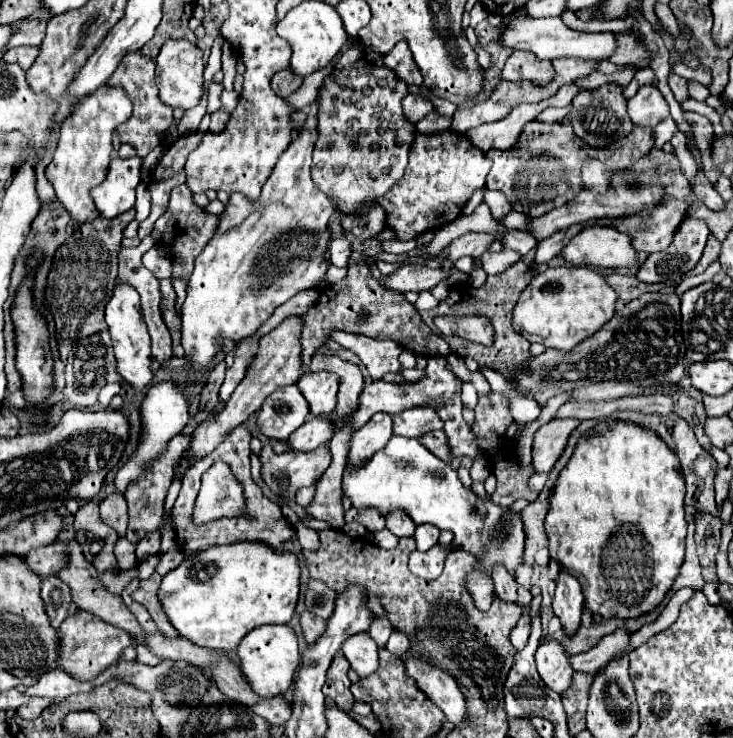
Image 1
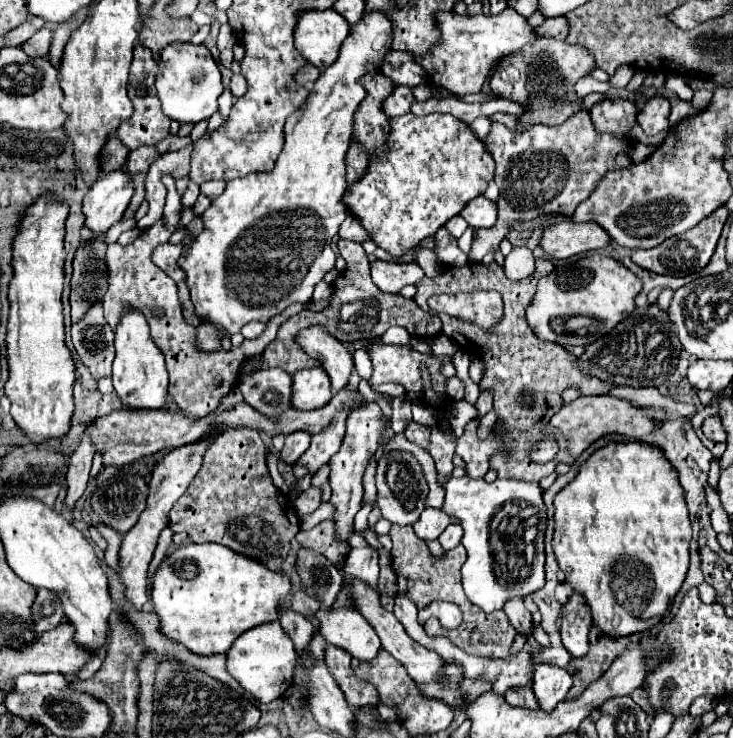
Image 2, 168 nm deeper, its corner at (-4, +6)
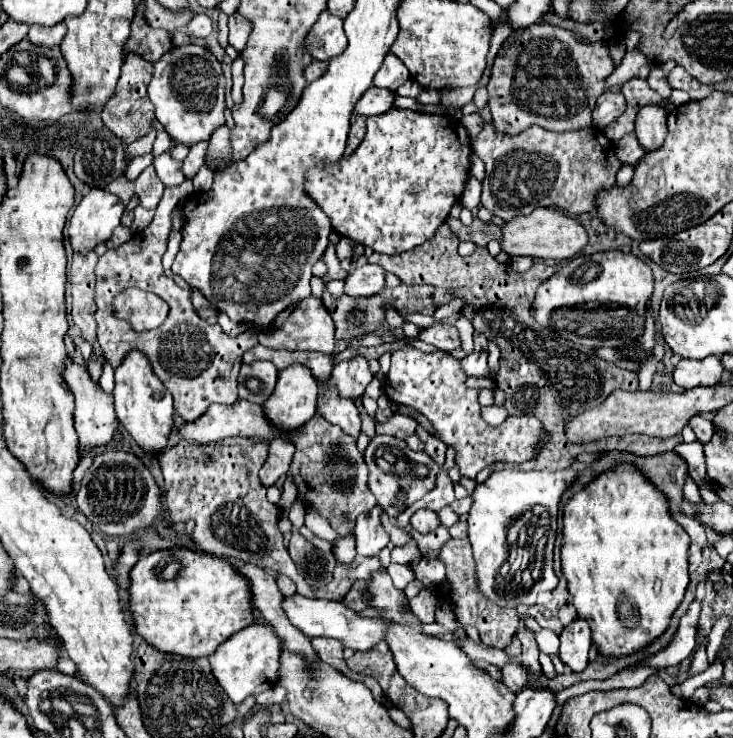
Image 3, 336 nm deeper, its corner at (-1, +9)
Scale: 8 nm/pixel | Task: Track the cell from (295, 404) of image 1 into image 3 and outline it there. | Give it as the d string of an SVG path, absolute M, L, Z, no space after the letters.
M271 362L243 364L237 378L239 398L255 402L255 404L263 404L275 388L277 374L279 370Z

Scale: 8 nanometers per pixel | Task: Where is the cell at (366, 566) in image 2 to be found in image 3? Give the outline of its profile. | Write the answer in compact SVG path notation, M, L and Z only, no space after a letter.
M381 506L357 516L355 538L357 538L357 554L361 556L375 556L381 548L389 544L389 534L383 530L381 524Z

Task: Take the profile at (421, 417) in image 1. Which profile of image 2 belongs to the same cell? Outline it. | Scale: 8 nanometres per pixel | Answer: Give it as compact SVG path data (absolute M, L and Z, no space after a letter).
M400 395L392 399L392 431L404 433L406 425L412 421L412 403Z

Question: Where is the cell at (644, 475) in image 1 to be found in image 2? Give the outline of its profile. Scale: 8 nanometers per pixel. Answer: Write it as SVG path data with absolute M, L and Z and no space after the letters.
M608 443L594 451L586 459L570 485L566 485L554 497L554 555L566 581L572 585L572 597L562 607L562 645L572 657L582 657L588 651L588 629L594 623L612 637L632 635L654 627L684 583L688 571L688 545L692 539L692 527L686 513L686 501L682 501L682 487L678 485L678 473L670 469L670 461L650 449L644 443Z

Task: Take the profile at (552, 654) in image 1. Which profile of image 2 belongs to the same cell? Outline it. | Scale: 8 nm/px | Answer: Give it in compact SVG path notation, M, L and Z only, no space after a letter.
M540 663L534 669L534 685L532 687L534 687L532 691L534 691L540 707L550 711L560 701L564 701L566 693L572 687L572 677L562 667Z

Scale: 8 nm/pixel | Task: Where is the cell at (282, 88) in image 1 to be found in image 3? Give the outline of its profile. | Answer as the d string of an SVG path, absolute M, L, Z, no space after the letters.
M313 60L313 62L305 68L305 78L307 78L307 82L313 82L315 78L321 78L323 72L327 72L327 62Z

